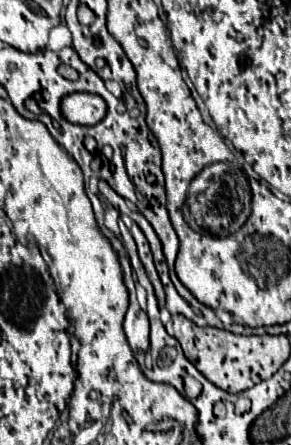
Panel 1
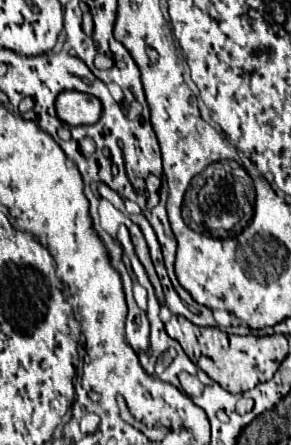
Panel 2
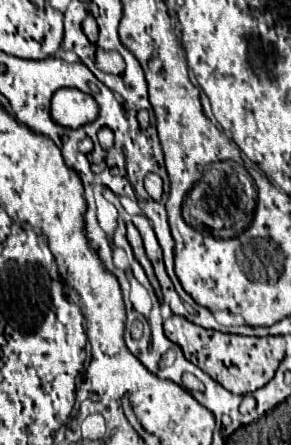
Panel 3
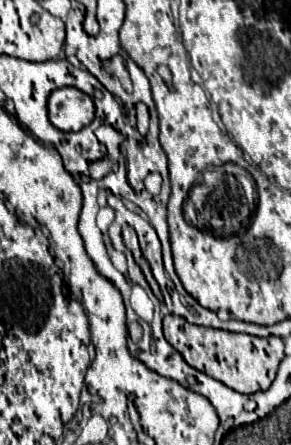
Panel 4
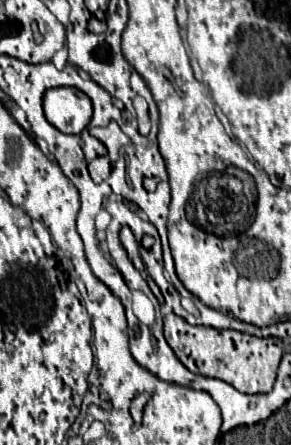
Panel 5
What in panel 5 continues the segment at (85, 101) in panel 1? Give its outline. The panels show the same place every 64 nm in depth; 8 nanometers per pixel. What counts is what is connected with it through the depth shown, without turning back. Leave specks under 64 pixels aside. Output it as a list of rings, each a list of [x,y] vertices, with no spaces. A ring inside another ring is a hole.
[[[50,88],[44,94],[44,114],[58,130],[78,134],[92,118],[92,102],[78,88]]]

